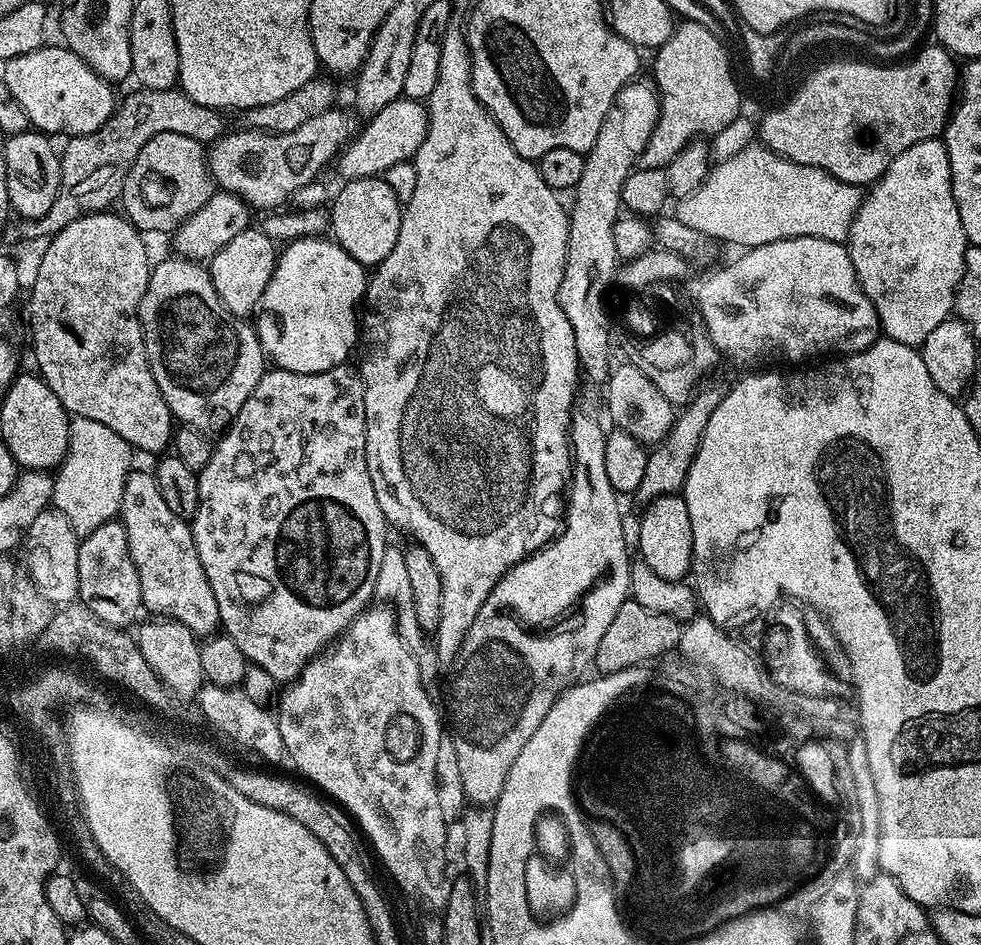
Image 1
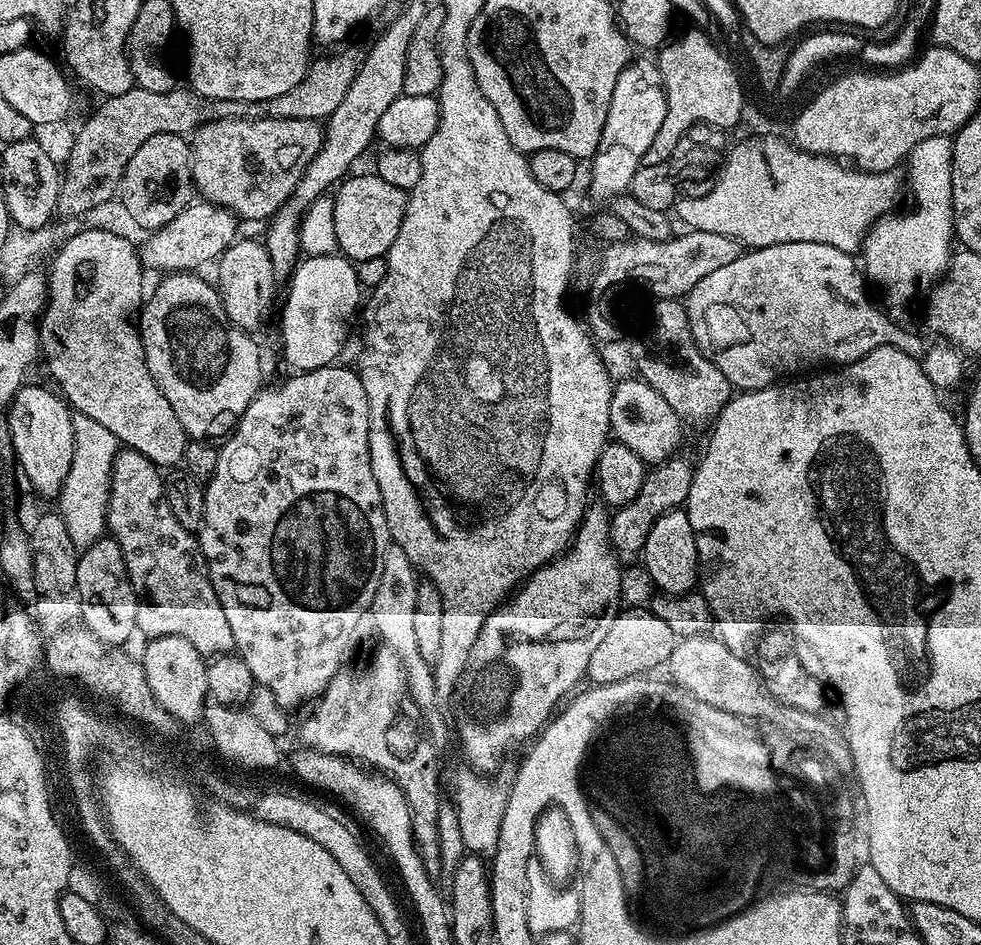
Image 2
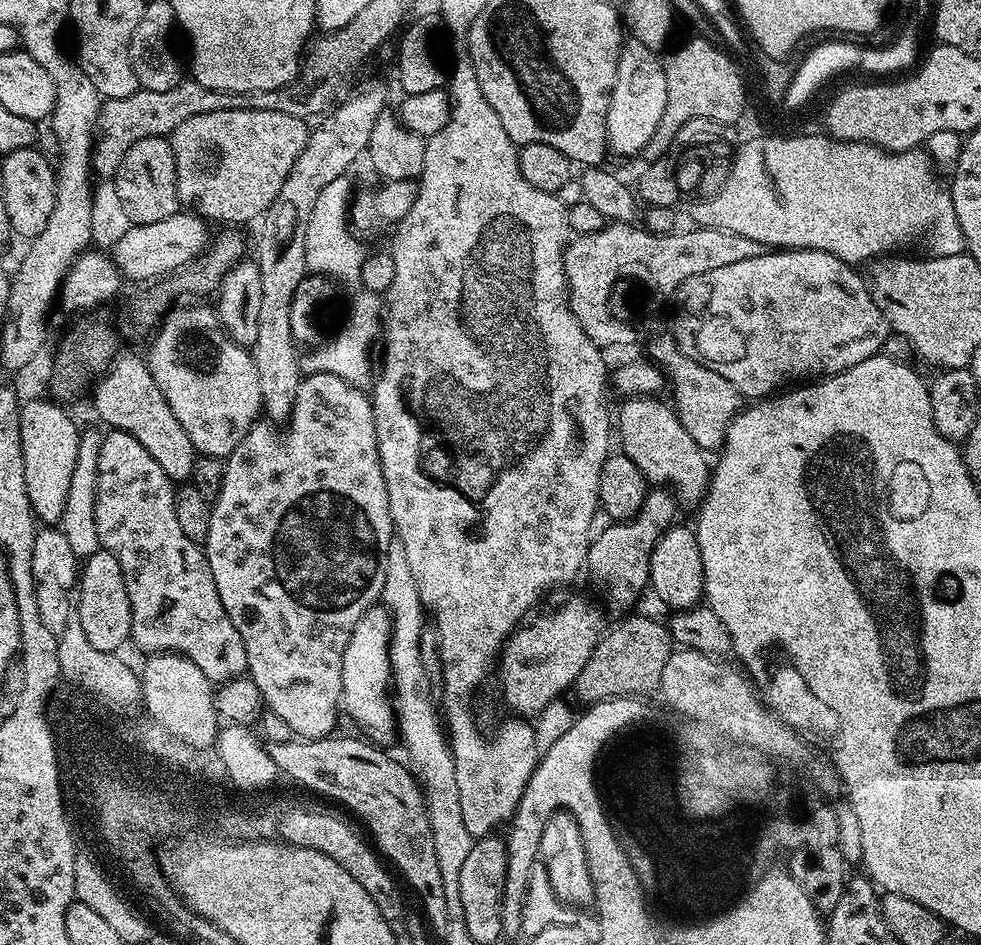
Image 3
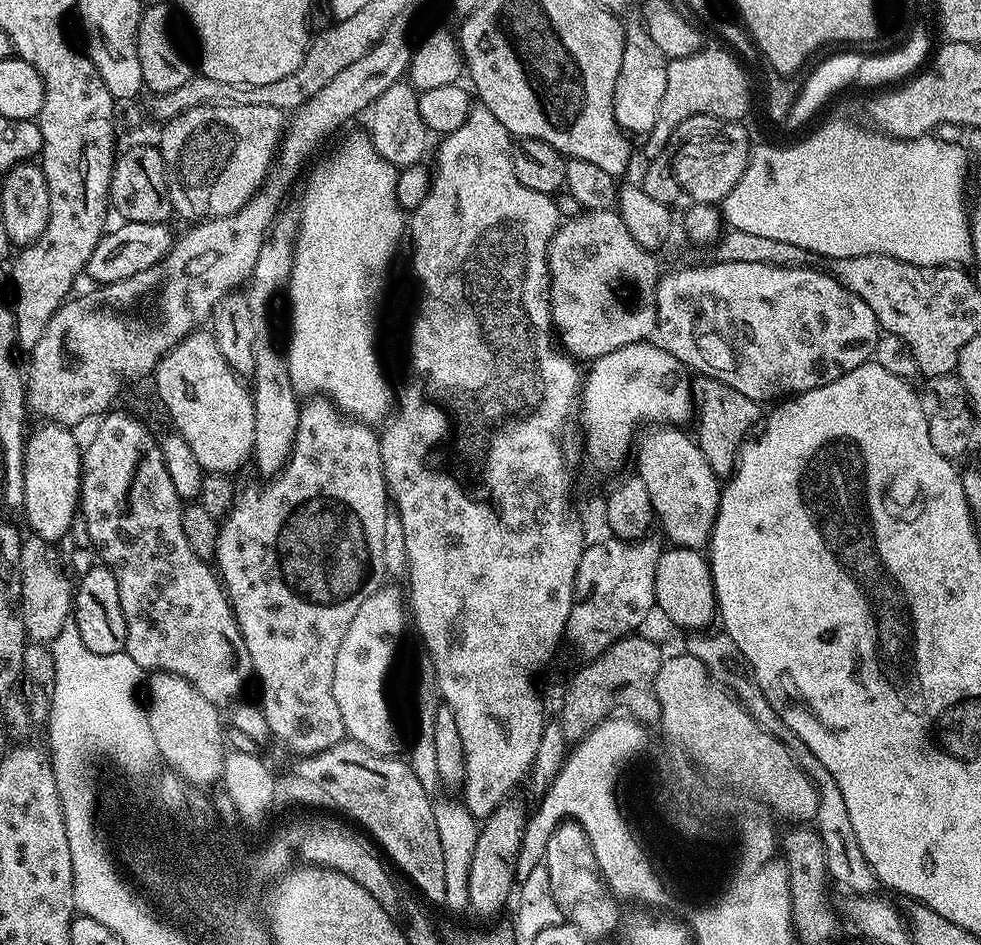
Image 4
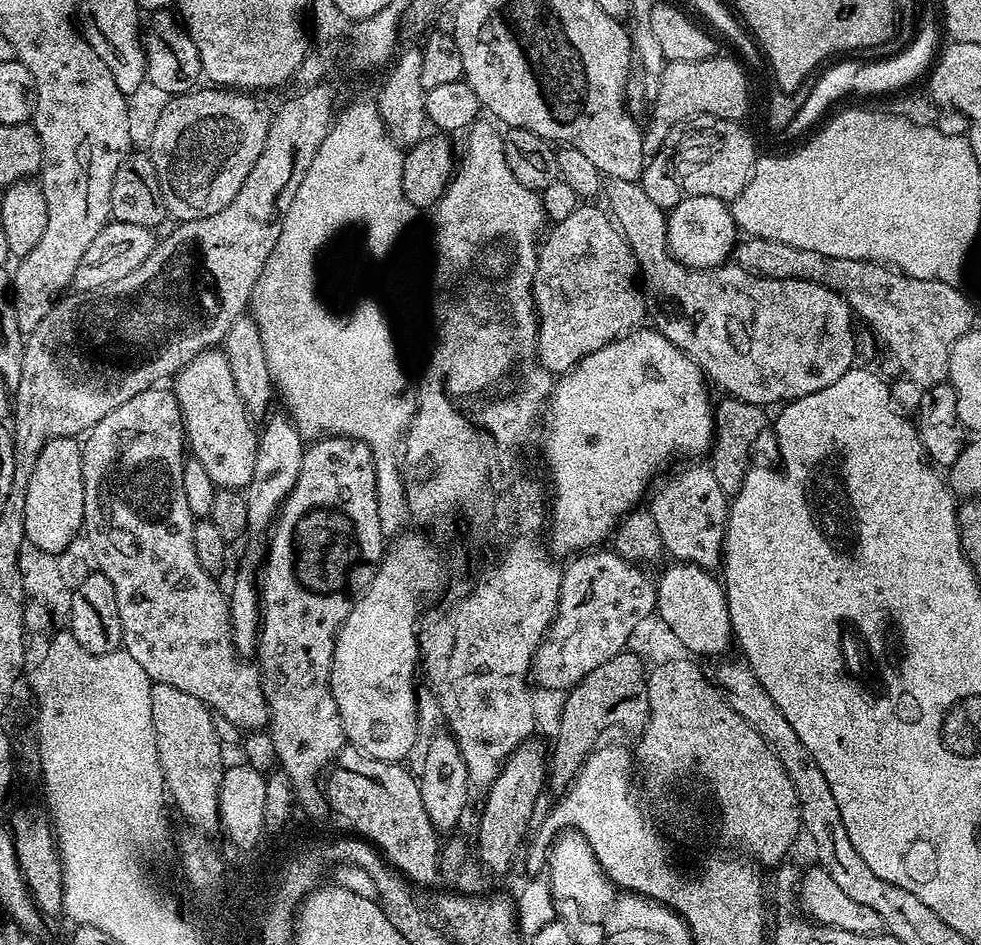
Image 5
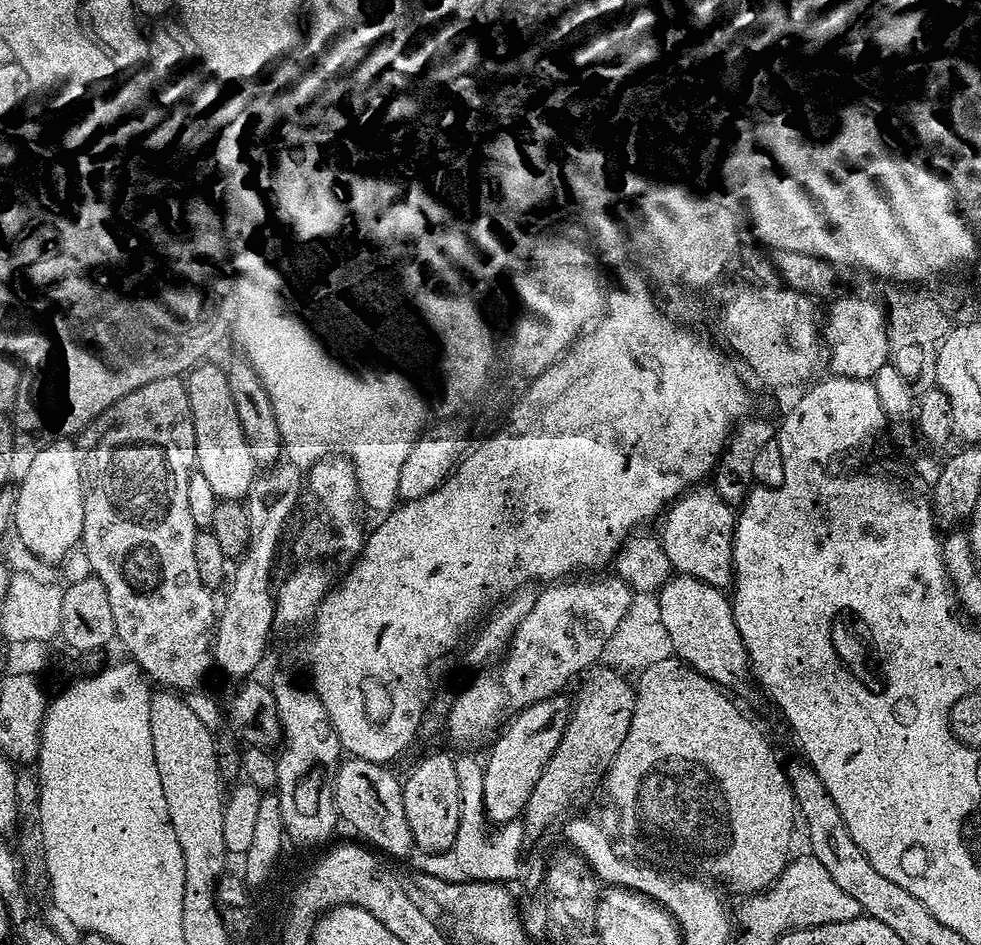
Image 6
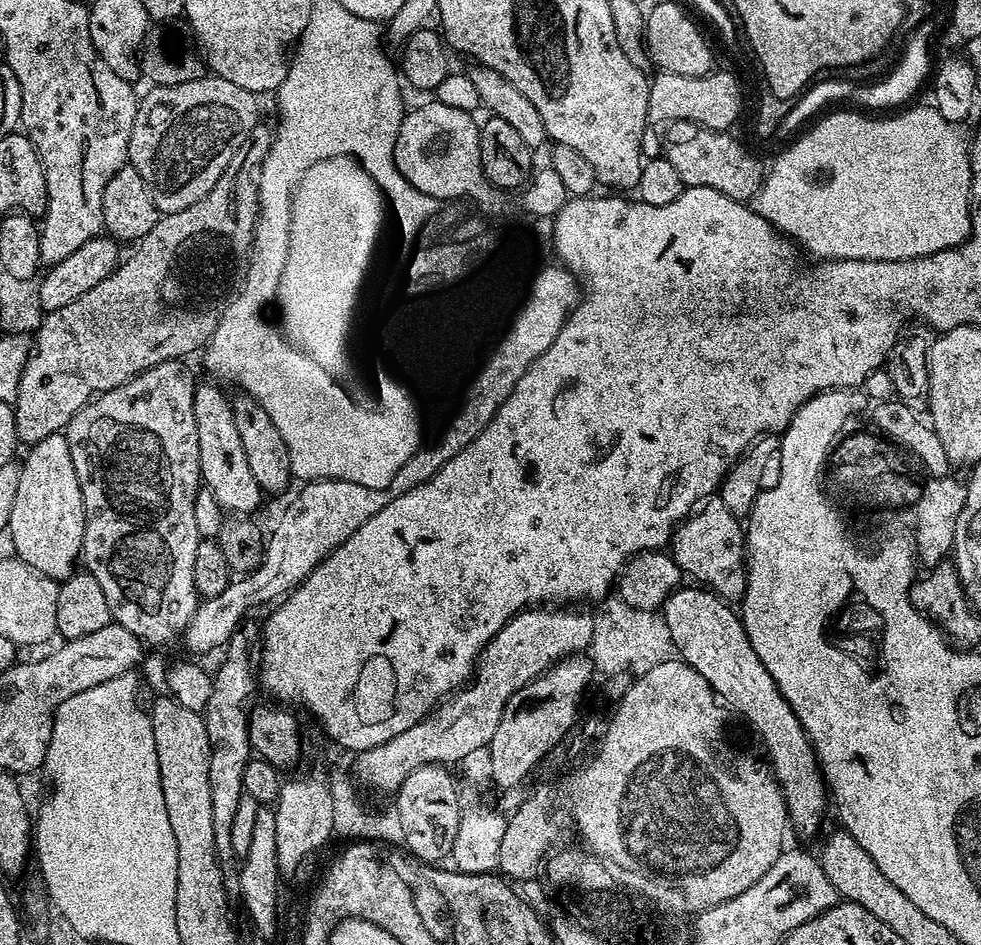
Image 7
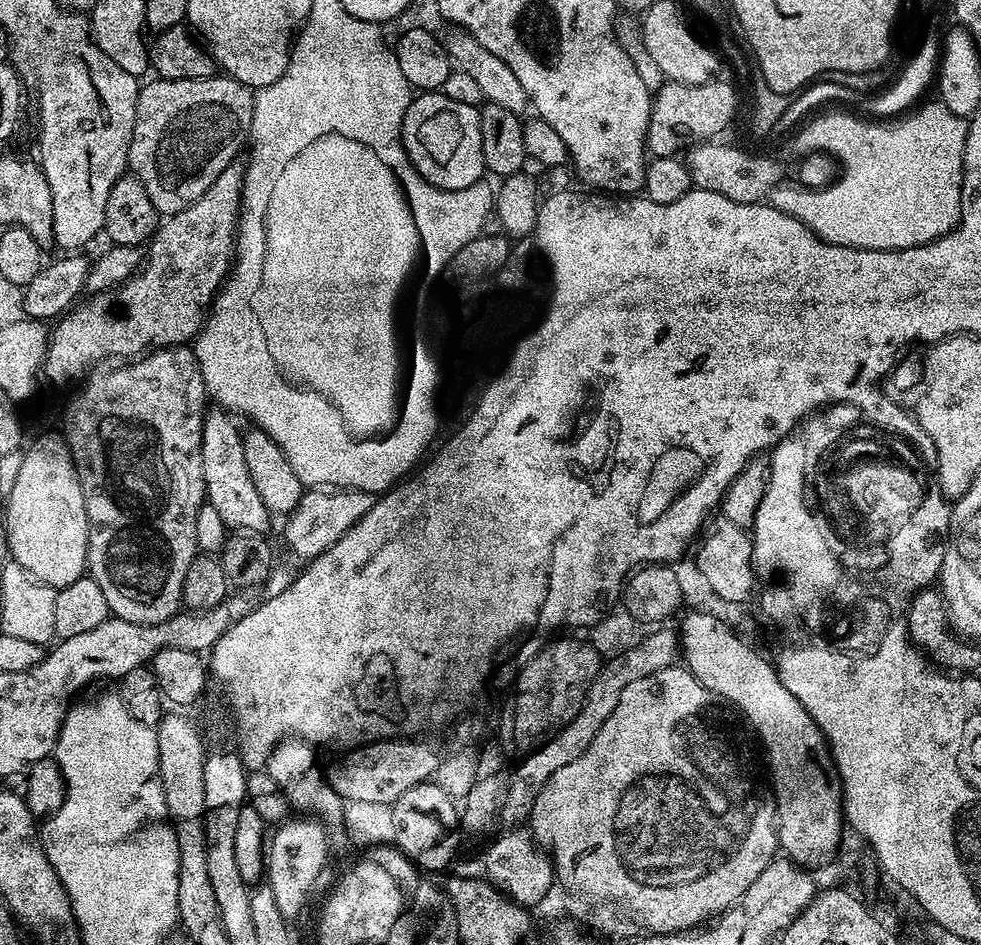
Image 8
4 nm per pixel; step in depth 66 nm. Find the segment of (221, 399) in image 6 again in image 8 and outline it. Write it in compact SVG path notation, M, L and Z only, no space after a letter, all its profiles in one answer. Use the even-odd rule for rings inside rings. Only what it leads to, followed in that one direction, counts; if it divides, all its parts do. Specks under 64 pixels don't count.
M216 406L204 413L204 425L202 426L202 474L204 475L204 495L206 502L218 510L225 528L238 532L267 533L270 513L258 495L254 481L250 478L250 470L246 470L246 454L242 450L244 441L241 429L236 429L236 424L225 409Z

